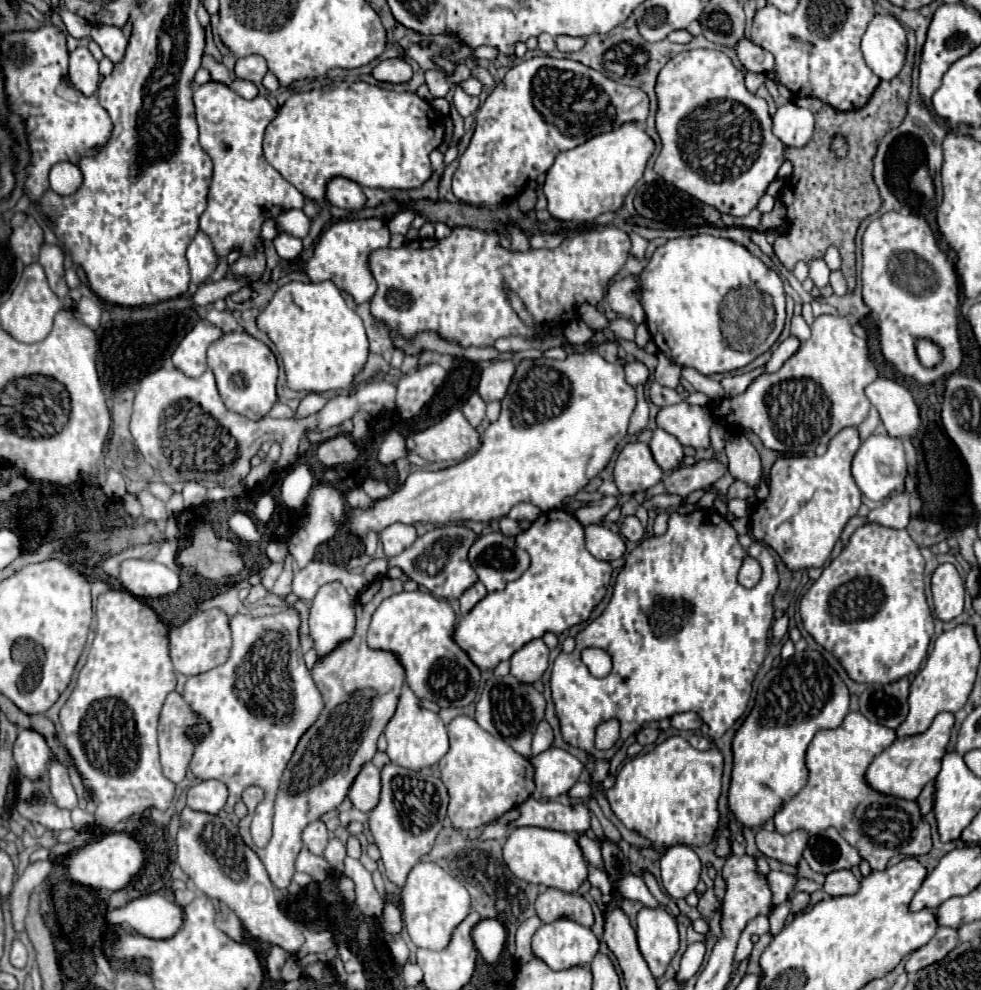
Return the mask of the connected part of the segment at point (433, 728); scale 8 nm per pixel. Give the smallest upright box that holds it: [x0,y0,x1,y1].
[384,687,448,771]

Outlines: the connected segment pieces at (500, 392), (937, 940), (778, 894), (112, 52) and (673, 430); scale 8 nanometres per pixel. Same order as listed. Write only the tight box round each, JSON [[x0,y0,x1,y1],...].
[[478,359,516,403],[906,927,958,973],[768,871,798,907],[90,25,128,63],[656,401,712,449]]

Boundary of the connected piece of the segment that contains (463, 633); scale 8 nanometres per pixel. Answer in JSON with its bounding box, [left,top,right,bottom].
[454,509,612,669]

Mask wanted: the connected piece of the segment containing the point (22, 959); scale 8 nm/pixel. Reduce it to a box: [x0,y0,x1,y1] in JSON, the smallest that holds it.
[10,939,28,967]

